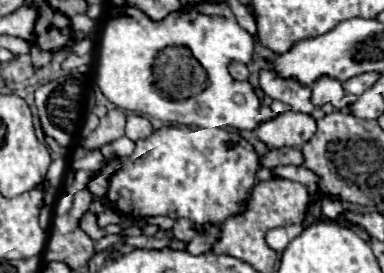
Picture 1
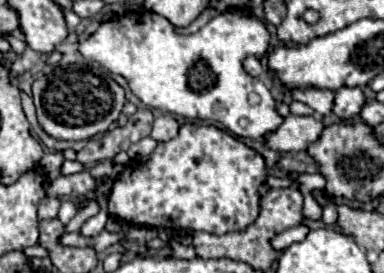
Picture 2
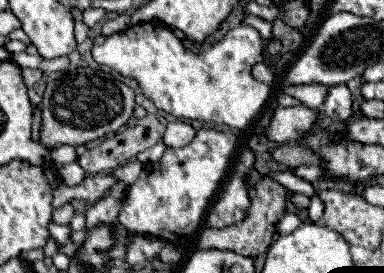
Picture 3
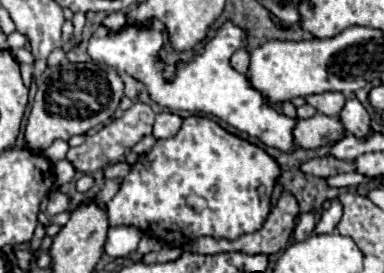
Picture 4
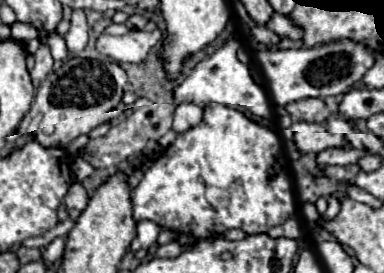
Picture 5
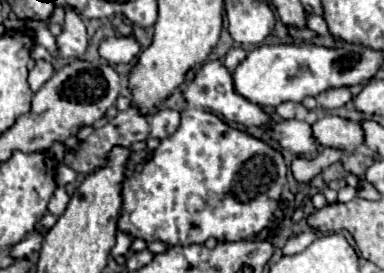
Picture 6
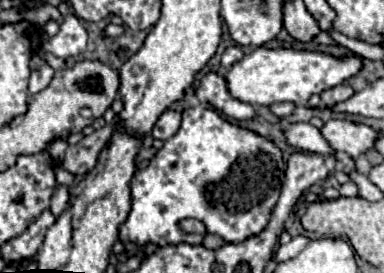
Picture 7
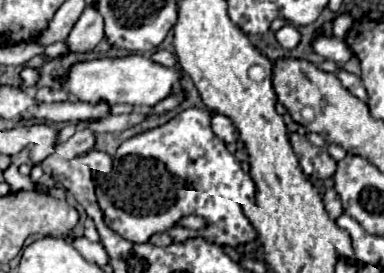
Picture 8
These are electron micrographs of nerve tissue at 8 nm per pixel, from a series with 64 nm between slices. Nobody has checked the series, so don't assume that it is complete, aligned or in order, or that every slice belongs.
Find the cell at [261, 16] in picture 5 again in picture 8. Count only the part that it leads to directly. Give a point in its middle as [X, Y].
[87, 32]

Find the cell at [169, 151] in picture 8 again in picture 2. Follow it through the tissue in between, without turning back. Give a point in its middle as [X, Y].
[205, 180]

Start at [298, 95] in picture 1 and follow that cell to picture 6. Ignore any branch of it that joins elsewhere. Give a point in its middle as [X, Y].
[336, 98]

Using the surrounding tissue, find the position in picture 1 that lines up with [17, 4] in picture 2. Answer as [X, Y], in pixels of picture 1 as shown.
[24, 11]

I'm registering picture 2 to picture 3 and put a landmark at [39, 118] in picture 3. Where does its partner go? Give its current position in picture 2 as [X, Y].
[32, 114]

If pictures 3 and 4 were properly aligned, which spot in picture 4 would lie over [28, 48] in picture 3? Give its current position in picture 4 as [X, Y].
[20, 44]

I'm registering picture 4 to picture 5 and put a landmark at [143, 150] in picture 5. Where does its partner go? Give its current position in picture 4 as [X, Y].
[125, 155]

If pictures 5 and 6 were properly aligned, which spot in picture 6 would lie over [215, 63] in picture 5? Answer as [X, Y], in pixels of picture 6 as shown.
[206, 70]

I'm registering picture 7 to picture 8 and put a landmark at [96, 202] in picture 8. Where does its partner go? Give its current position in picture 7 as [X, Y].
[278, 205]

